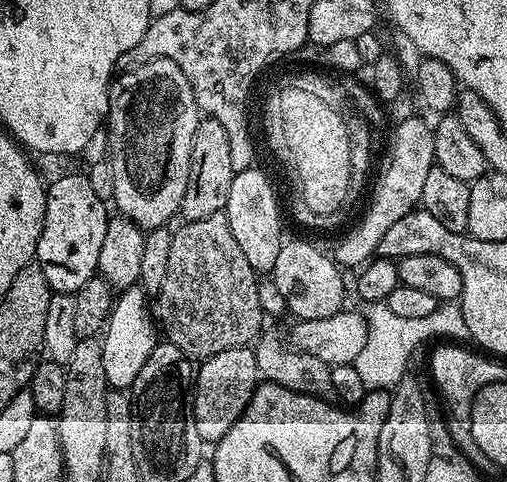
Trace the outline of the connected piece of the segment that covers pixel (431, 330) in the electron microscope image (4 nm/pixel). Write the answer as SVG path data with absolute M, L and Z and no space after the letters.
M372 302L364 307L363 315L368 326L367 341L353 364L369 392L394 389L406 377L413 352L427 340L439 338L435 340L463 342L470 334L465 322L451 318L451 303L442 303L432 315L410 320L394 315L384 302Z

